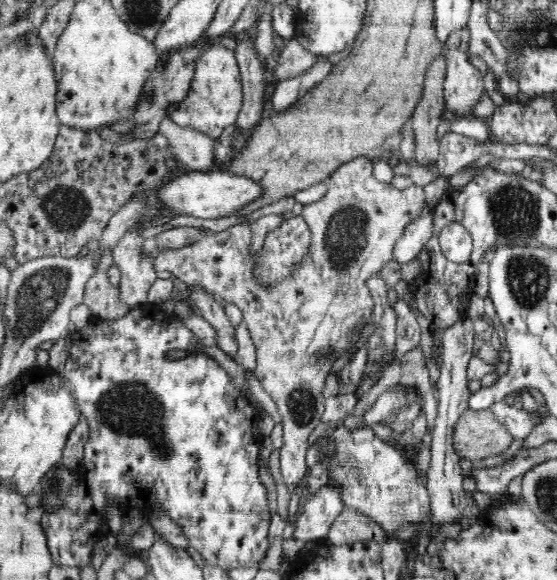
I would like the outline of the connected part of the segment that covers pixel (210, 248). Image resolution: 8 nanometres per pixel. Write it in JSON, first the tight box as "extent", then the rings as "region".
{"extent":[154,156,427,494],"region":[[[361,156],[337,168],[327,179],[327,195],[315,203],[305,205],[303,215],[310,231],[311,252],[301,264],[291,270],[291,276],[275,286],[262,286],[254,278],[254,268],[260,251],[251,256],[251,233],[248,224],[237,224],[223,232],[206,232],[194,244],[183,248],[165,248],[154,257],[156,272],[170,272],[185,286],[200,286],[211,295],[218,294],[224,301],[235,304],[242,313],[255,345],[256,368],[254,374],[265,392],[273,399],[281,414],[283,446],[280,449],[280,469],[289,494],[297,488],[307,472],[305,453],[309,448],[310,434],[322,419],[324,407],[321,392],[325,378],[331,374],[331,364],[348,347],[348,334],[359,325],[365,326],[373,318],[375,300],[366,280],[379,273],[392,259],[393,247],[401,238],[407,224],[411,224],[427,207],[425,190],[421,186],[409,186],[397,190],[391,183],[378,182],[372,176],[372,161]]]}

